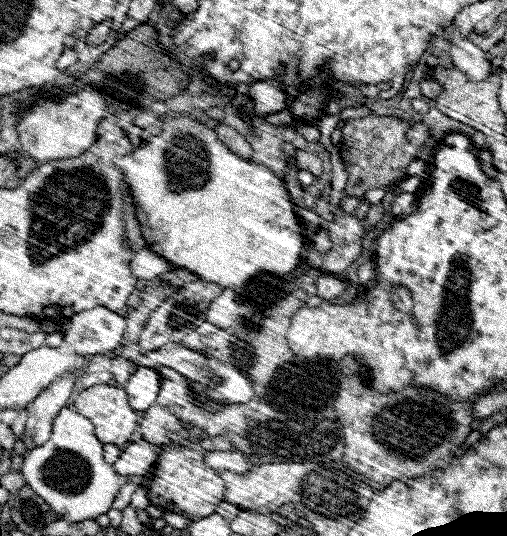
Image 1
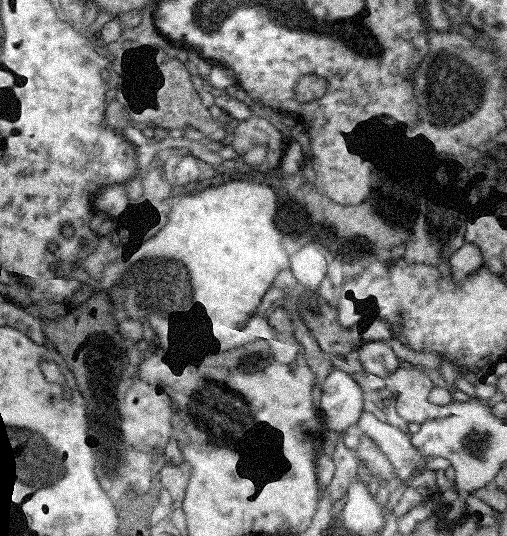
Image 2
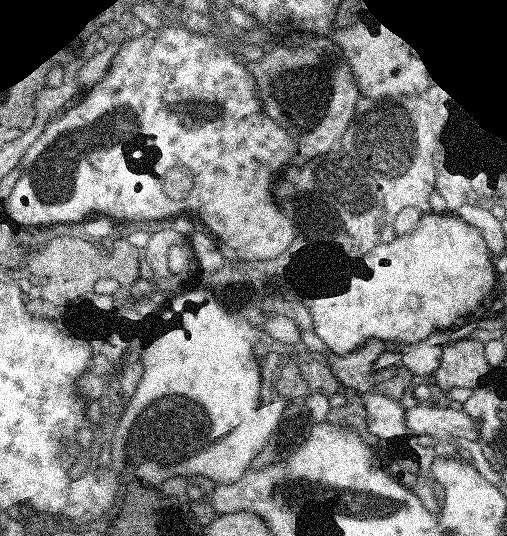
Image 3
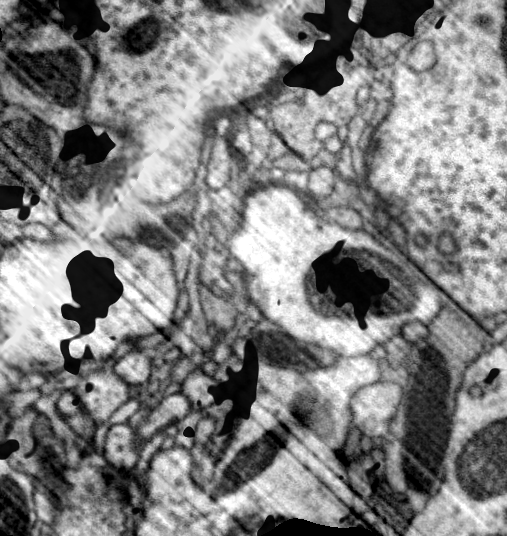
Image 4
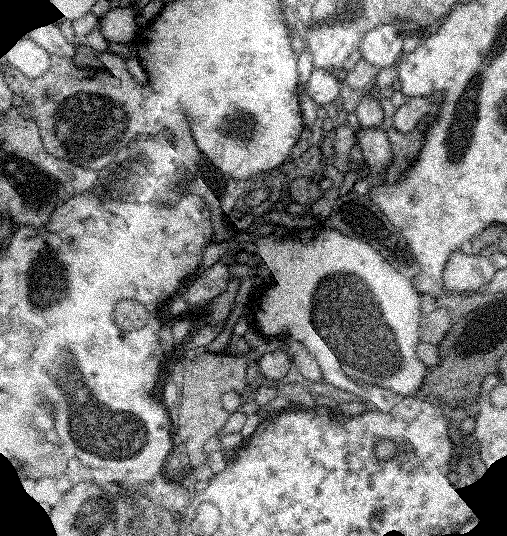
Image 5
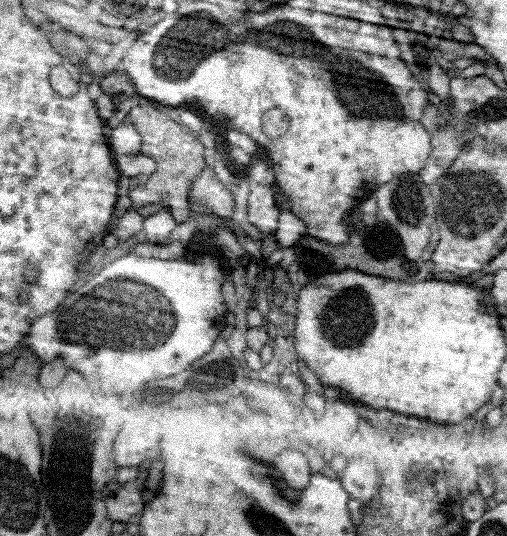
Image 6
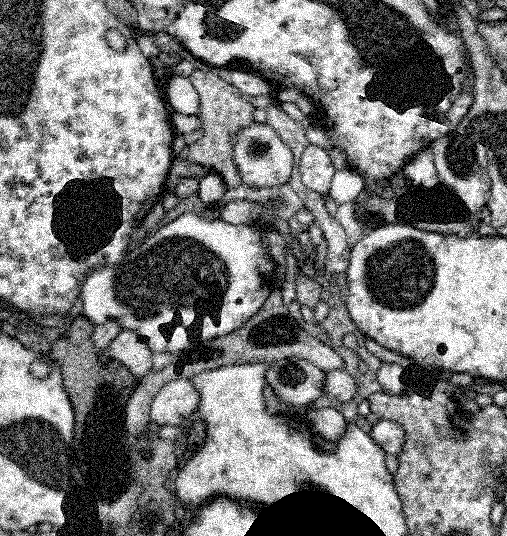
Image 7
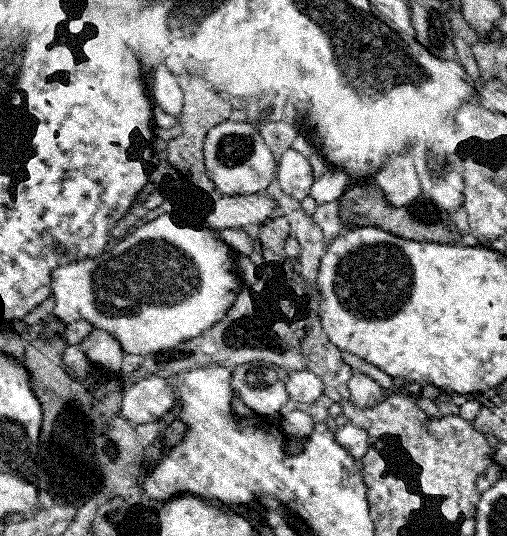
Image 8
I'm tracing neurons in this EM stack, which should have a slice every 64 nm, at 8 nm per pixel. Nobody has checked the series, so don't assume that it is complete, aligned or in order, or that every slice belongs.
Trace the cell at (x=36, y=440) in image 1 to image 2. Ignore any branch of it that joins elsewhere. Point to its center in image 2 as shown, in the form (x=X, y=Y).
(x=395, y=444)

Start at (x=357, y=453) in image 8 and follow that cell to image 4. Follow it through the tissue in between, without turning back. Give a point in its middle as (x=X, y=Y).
(x=121, y=452)

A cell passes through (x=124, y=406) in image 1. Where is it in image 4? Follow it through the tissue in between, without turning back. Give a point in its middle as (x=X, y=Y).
(x=99, y=392)

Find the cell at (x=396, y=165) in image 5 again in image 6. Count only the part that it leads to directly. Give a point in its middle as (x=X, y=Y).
(x=265, y=451)

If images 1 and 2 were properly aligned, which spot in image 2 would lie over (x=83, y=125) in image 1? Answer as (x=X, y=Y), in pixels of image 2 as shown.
(x=135, y=391)

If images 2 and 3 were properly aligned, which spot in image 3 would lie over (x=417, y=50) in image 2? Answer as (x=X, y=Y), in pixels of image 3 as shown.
(x=246, y=88)

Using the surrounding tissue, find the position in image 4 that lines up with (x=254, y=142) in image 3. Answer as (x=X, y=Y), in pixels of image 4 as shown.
(x=126, y=87)

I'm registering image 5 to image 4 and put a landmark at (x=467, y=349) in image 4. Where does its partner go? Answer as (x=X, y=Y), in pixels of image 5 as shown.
(x=462, y=390)

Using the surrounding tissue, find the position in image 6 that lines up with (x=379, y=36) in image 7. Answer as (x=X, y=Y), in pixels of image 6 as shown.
(x=355, y=93)

